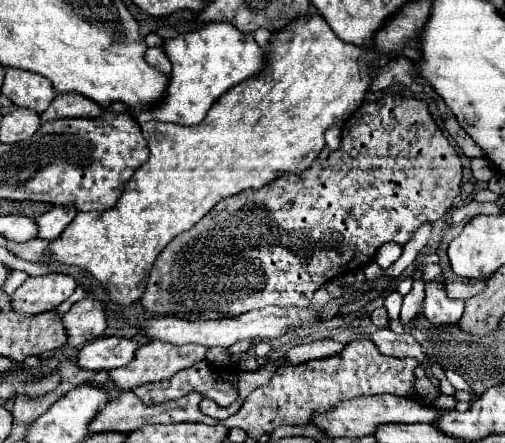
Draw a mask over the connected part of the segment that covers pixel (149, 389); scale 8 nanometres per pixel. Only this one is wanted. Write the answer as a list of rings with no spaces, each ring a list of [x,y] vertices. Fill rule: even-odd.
[[[207,360],[197,362],[197,366],[185,368],[181,372],[177,372],[173,378],[169,380],[161,380],[161,382],[153,382],[153,384],[143,384],[139,388],[135,388],[133,392],[141,398],[141,402],[149,404],[161,404],[161,402],[169,402],[169,400],[179,400],[191,392],[201,394],[203,398],[209,398],[213,402],[217,402],[217,406],[229,406],[237,400],[237,374],[239,370],[235,366],[211,366]]]

